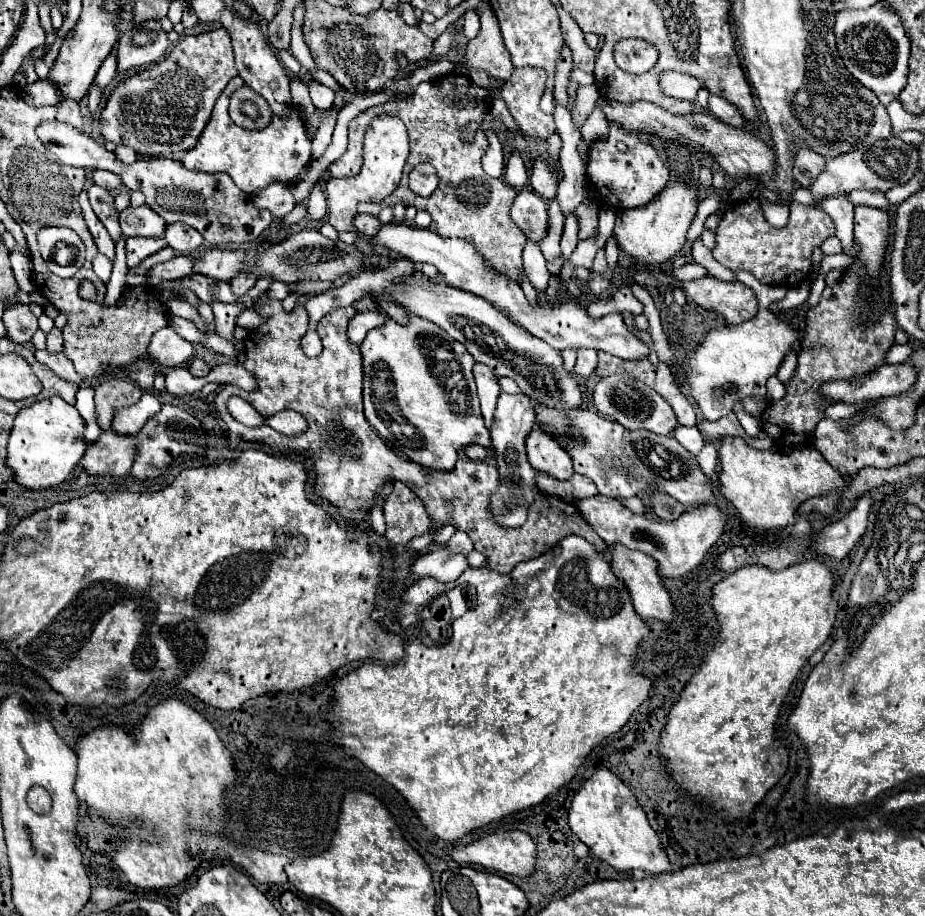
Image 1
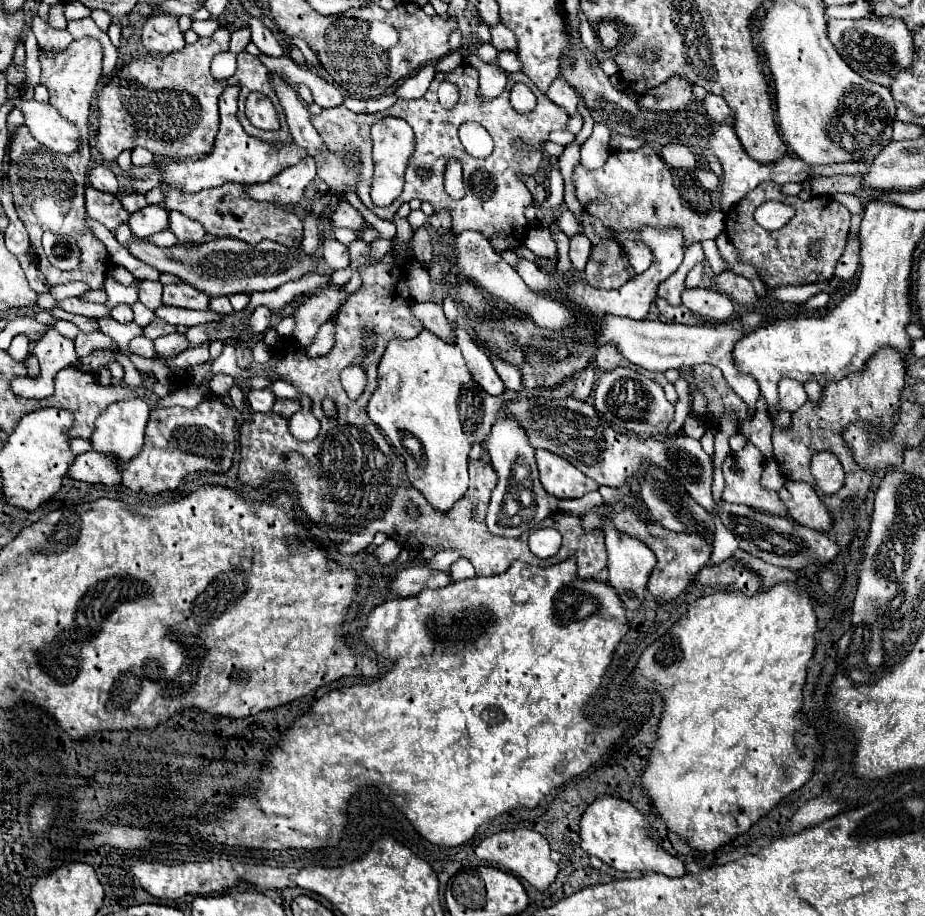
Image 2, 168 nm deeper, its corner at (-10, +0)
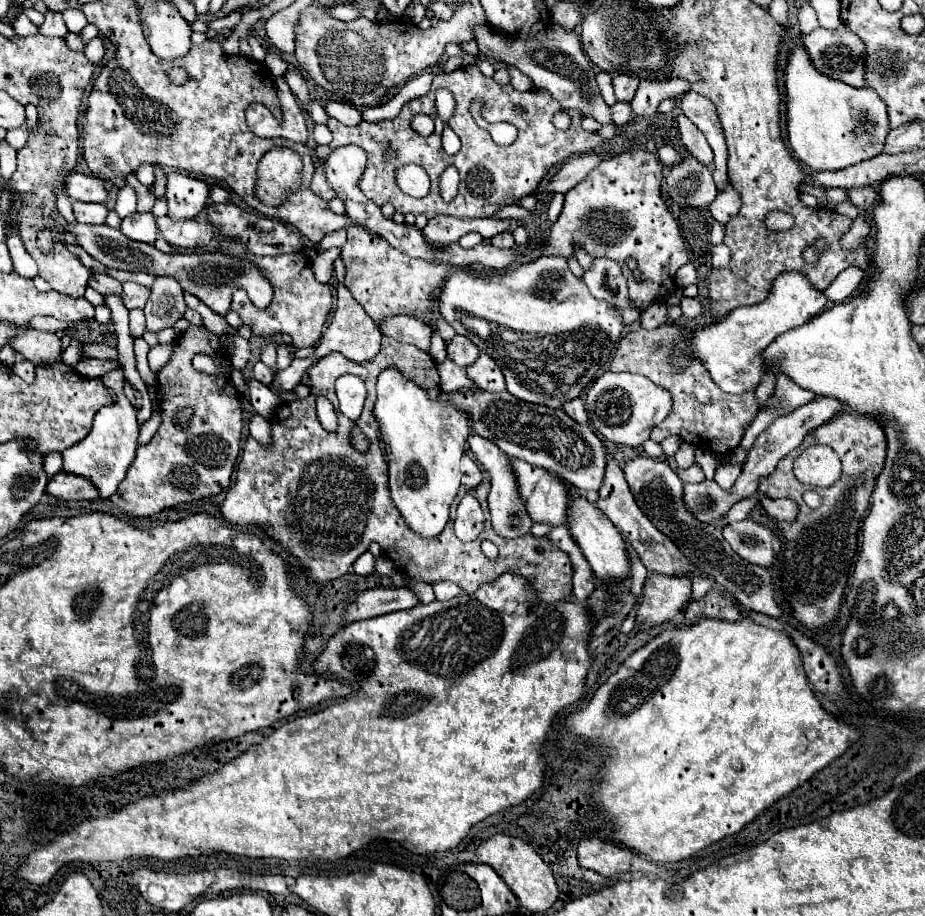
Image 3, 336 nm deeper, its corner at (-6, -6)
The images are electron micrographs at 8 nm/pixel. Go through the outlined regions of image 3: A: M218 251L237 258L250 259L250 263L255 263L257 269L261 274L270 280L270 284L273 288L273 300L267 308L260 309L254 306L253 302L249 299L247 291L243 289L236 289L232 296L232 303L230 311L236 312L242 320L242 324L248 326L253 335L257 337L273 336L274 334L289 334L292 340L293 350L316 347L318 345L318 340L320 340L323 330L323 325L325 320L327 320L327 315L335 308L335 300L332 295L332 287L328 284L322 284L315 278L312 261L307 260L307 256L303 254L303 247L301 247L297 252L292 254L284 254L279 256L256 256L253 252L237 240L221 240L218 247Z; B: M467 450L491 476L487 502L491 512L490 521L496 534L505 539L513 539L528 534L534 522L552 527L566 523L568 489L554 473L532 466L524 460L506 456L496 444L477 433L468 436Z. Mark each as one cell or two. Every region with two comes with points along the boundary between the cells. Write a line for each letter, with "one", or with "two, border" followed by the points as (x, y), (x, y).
A: one
B: two, border (510, 457), (509, 465), (514, 473), (518, 495), (524, 502), (524, 510), (533, 522)

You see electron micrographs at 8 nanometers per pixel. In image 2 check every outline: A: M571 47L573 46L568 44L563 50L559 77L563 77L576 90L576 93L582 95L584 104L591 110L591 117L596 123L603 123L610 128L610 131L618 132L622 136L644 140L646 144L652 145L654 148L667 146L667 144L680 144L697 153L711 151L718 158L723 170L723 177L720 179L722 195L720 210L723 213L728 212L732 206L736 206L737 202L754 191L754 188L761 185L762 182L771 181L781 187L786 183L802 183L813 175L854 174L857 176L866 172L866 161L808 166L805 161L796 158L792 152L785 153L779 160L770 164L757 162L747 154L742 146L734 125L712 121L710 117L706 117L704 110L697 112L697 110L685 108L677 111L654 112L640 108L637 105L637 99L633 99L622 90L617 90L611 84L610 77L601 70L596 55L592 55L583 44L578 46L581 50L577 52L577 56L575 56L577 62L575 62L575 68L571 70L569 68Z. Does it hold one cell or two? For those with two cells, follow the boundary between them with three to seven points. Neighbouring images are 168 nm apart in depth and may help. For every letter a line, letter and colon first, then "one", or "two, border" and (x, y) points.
A: one

